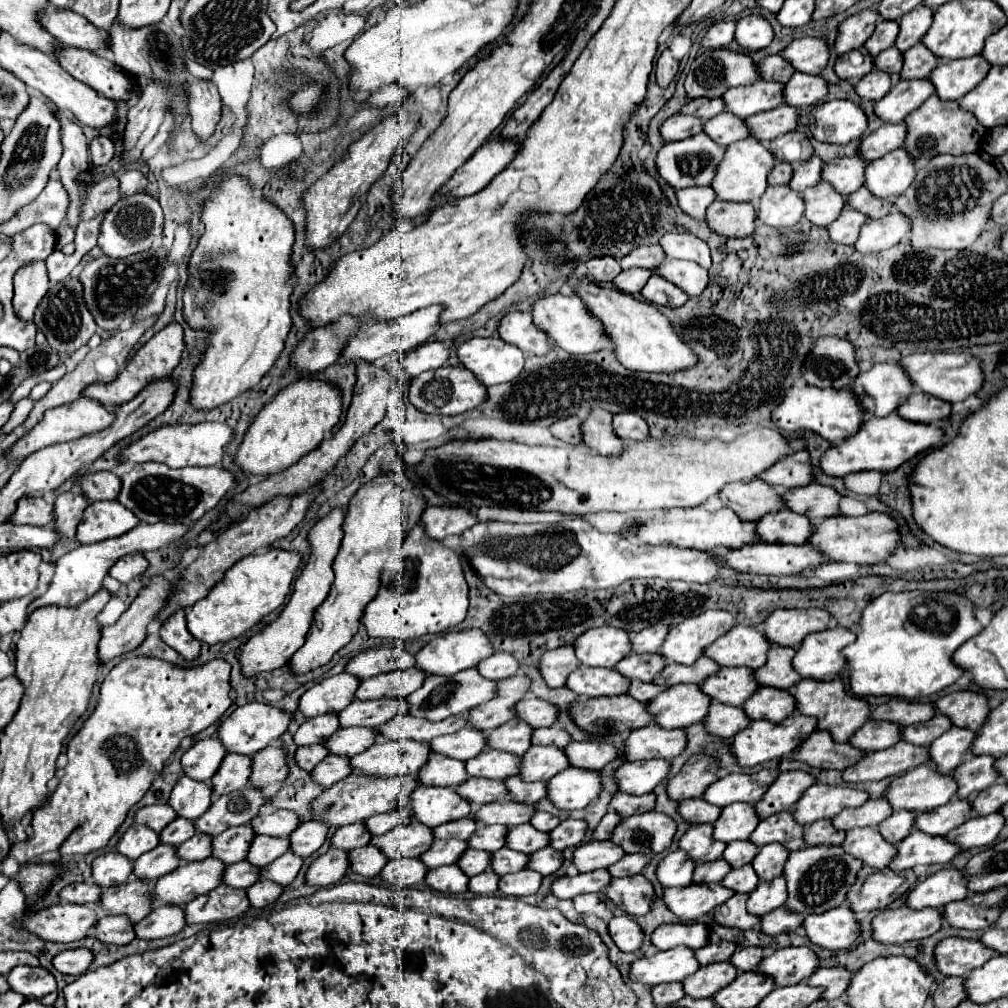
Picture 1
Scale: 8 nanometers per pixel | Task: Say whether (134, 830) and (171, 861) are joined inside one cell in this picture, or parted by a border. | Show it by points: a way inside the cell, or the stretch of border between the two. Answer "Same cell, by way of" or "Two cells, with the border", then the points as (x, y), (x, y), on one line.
Two cells, with the border (133, 862), (139, 859), (139, 857), (141, 857), (143, 853), (151, 851), (151, 849), (154, 849), (157, 845), (160, 844)

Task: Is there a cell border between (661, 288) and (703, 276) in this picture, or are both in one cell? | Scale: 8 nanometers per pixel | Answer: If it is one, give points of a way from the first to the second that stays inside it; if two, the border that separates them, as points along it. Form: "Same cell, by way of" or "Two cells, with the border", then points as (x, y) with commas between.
Two cells, with the border (652, 274), (660, 275), (663, 279), (676, 284), (690, 298)

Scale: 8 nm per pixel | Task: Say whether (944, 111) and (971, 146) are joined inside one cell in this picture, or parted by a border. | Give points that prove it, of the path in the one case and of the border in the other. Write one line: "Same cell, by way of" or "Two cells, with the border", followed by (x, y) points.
Same cell, by way of (959, 128)

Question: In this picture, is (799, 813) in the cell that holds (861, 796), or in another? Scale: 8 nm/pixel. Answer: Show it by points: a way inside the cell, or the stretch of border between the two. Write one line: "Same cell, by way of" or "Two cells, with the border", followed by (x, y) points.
Same cell, by way of (830, 797), (819, 809)

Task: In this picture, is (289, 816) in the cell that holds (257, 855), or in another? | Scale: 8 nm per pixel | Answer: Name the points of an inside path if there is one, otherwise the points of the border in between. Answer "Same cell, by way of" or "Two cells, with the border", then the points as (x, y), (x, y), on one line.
Two cells, with the border (254, 835), (266, 835), (271, 837), (282, 838), (288, 836)

